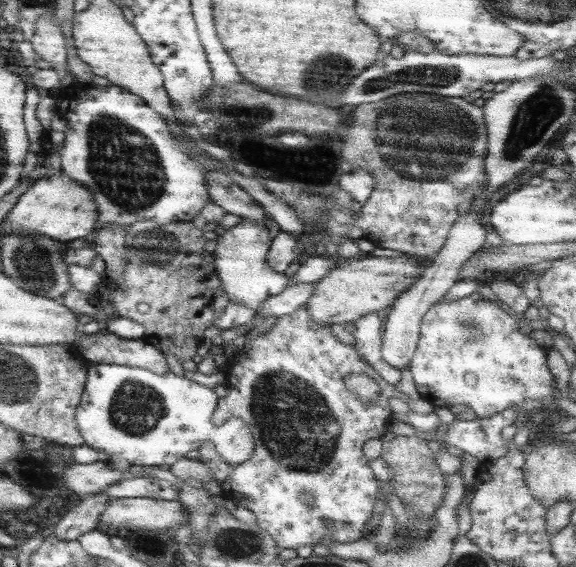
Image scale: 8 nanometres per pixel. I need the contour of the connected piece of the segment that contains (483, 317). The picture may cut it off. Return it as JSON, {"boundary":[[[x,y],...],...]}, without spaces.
{"boundary":[[[474,292],[457,300],[439,300],[429,307],[421,318],[416,349],[406,367],[420,398],[431,406],[448,408],[461,404],[476,418],[487,418],[524,400],[547,400],[553,394],[556,396],[555,380],[545,362],[546,348],[521,333],[515,318],[503,312],[495,302]]]}

